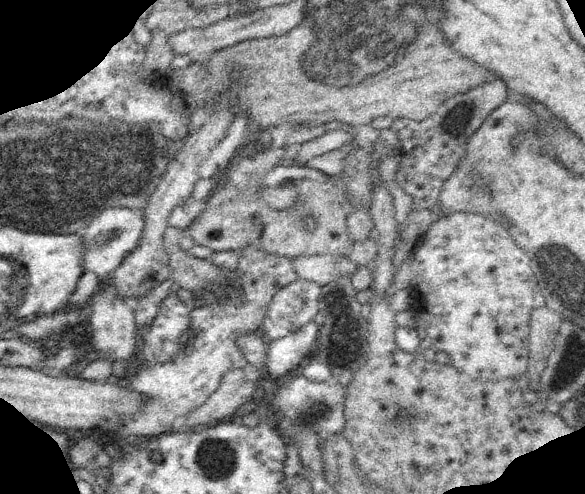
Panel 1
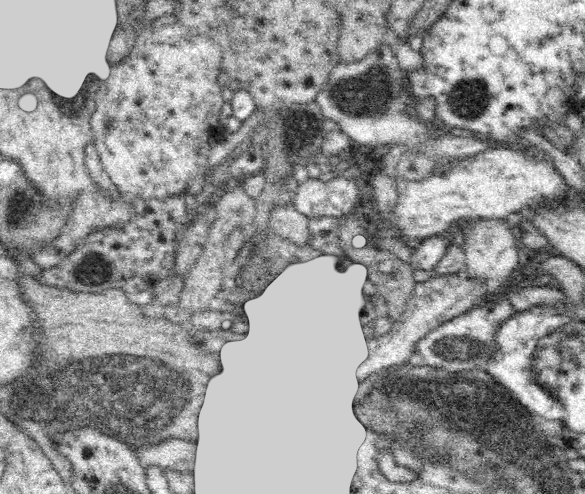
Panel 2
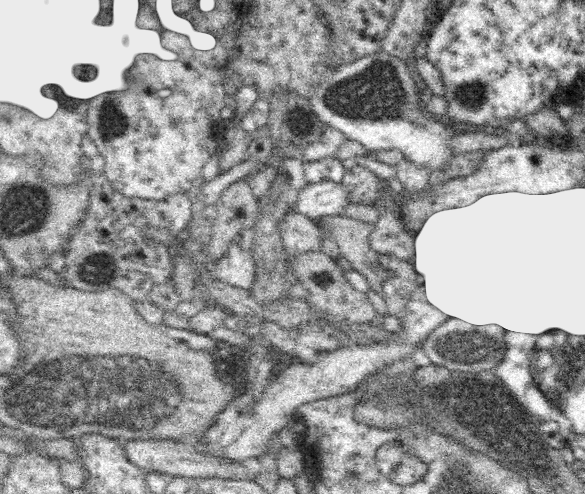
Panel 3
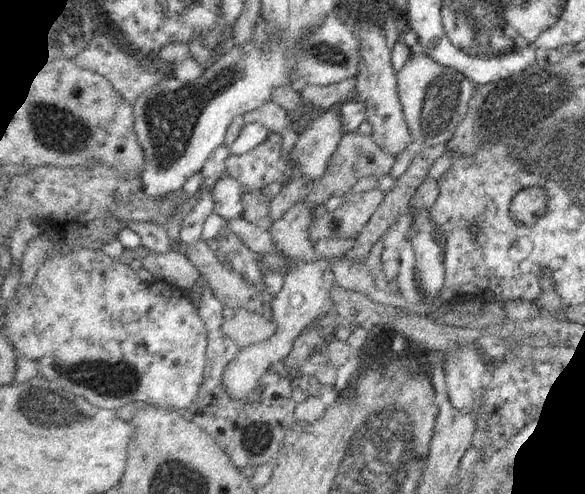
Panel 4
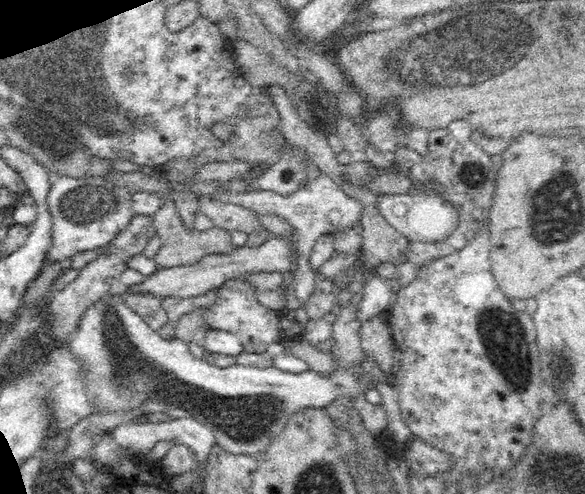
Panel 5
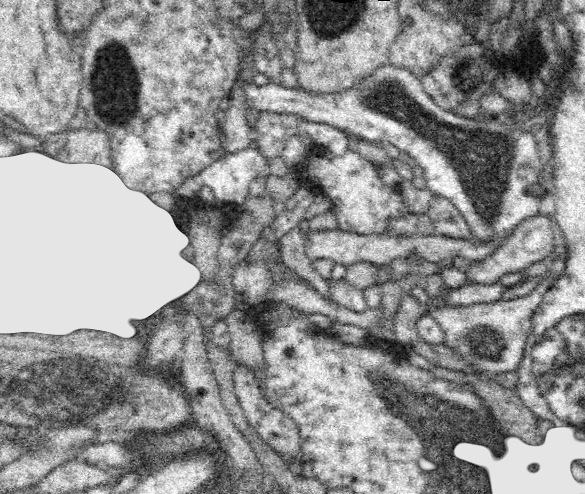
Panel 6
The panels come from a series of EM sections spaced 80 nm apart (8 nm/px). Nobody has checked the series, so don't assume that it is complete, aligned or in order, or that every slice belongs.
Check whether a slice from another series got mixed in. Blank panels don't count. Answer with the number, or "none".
none

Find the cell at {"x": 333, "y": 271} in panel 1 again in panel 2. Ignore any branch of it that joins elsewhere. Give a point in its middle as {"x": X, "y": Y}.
{"x": 287, "y": 220}

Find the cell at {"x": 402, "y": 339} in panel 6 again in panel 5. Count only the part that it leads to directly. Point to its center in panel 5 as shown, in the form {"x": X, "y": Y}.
{"x": 181, "y": 246}

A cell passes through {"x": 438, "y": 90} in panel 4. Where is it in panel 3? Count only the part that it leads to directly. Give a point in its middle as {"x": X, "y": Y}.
{"x": 473, "y": 341}

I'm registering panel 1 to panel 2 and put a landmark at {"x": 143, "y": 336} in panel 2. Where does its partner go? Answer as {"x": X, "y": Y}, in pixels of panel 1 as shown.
{"x": 376, "y": 95}

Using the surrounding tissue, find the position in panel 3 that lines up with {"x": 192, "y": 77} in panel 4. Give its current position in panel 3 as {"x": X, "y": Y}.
{"x": 425, "y": 101}

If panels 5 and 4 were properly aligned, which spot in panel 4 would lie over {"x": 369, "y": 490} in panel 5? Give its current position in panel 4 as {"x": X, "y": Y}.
{"x": 46, "y": 180}

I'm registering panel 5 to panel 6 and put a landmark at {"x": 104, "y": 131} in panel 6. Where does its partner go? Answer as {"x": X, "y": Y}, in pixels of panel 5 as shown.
{"x": 505, "y": 308}

